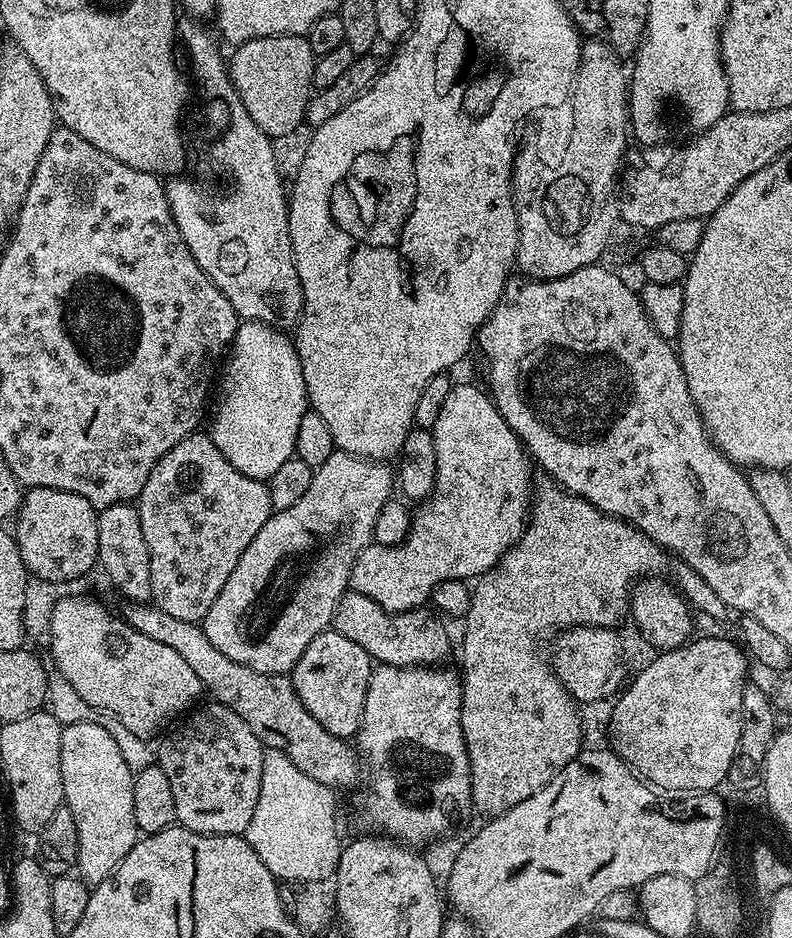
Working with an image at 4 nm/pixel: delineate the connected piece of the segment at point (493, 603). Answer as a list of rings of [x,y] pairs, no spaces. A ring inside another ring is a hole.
[[[547,482],[548,484],[535,485],[534,495],[530,500],[530,519],[527,521],[525,530],[519,536],[519,540],[513,547],[507,552],[504,557],[502,557],[499,562],[494,565],[484,576],[479,577],[471,585],[471,598],[470,598],[470,608],[469,612],[462,617],[462,624],[464,624],[464,637],[460,640],[460,660],[464,663],[464,672],[462,671],[462,683],[464,689],[462,690],[462,734],[464,735],[464,741],[466,742],[466,750],[468,751],[468,761],[470,762],[470,770],[472,771],[472,803],[474,805],[475,811],[485,812],[485,817],[495,818],[503,814],[506,810],[510,810],[514,806],[518,806],[518,802],[526,802],[526,798],[530,798],[534,794],[538,794],[538,790],[542,790],[542,786],[546,786],[551,782],[558,773],[566,765],[568,765],[579,752],[582,751],[582,743],[580,744],[580,739],[583,738],[584,732],[580,729],[580,712],[581,709],[578,707],[577,701],[573,700],[572,695],[566,690],[566,686],[557,678],[555,672],[552,670],[552,665],[544,656],[540,653],[540,639],[543,638],[547,632],[555,633],[557,630],[563,630],[566,628],[579,628],[580,626],[594,626],[595,628],[612,628],[616,626],[616,623],[620,619],[627,617],[630,612],[630,601],[632,598],[632,590],[634,585],[641,578],[647,578],[649,576],[660,576],[664,574],[664,571],[668,568],[669,557],[666,555],[663,548],[660,545],[654,543],[646,534],[642,534],[635,528],[633,524],[627,524],[624,520],[619,520],[616,516],[608,516],[602,510],[598,510],[590,502],[586,502],[581,496],[576,496],[573,492],[568,492],[566,489],[560,487],[559,484],[555,482]]]

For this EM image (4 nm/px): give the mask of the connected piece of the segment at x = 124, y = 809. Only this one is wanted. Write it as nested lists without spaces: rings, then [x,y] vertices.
[[[95,720],[65,724],[60,729],[62,738],[62,786],[64,804],[74,814],[78,824],[78,858],[76,868],[80,879],[89,886],[105,880],[118,867],[122,858],[138,839],[134,822],[134,773],[126,766],[118,742]]]

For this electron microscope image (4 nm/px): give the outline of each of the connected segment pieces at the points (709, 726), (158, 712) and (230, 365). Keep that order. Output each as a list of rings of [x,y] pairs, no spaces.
[[[727,635],[722,638],[700,636],[699,638],[689,640],[688,643],[680,648],[653,655],[653,660],[633,680],[631,677],[627,681],[626,687],[615,697],[614,703],[611,705],[611,707],[613,706],[612,721],[608,724],[608,732],[612,735],[611,751],[623,758],[641,780],[651,784],[653,788],[661,793],[687,794],[690,792],[711,792],[719,789],[720,783],[723,785],[727,781],[728,771],[734,762],[734,754],[738,750],[738,738],[740,737],[742,718],[744,717],[742,698],[744,697],[745,687],[750,680],[750,677],[748,677],[749,657],[746,655],[745,649],[735,639],[733,640]]]
[[[84,596],[62,597],[52,608],[48,632],[52,635],[55,671],[64,676],[66,682],[74,686],[74,690],[78,690],[80,697],[90,702],[92,708],[97,712],[110,712],[114,718],[118,718],[118,722],[122,722],[122,726],[126,726],[126,730],[130,730],[130,734],[138,738],[151,741],[152,736],[159,737],[202,696],[198,674],[194,674],[194,669],[175,650],[170,650],[170,646],[162,646],[162,642],[154,642],[154,638],[146,638],[146,634],[134,630],[134,626],[130,626],[123,615],[116,613],[115,616],[100,600],[87,600]]]
[[[246,320],[239,326],[222,364],[218,388],[220,384],[224,393],[216,404],[210,435],[214,446],[222,450],[222,458],[226,458],[234,470],[267,482],[274,470],[282,467],[282,462],[293,459],[298,425],[302,414],[310,408],[308,391],[296,345],[284,337],[287,335],[281,329],[257,320]]]

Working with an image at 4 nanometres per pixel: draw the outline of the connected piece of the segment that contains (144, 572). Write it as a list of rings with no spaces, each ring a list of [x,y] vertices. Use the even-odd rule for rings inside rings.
[[[135,503],[115,504],[99,509],[98,522],[98,564],[108,575],[108,580],[134,604],[151,601],[150,550],[146,550],[146,537],[142,534],[140,509]]]

